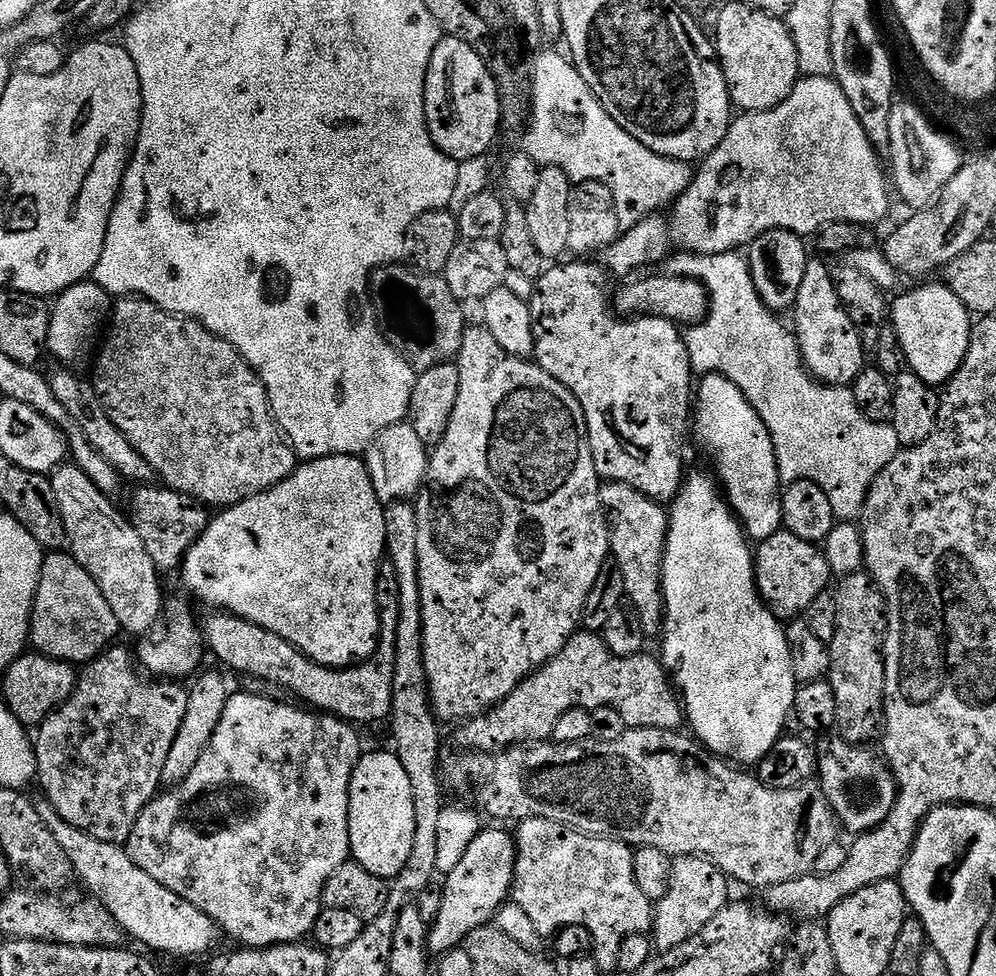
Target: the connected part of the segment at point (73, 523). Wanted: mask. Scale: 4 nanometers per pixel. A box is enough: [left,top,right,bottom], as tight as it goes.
[51,462,164,632]

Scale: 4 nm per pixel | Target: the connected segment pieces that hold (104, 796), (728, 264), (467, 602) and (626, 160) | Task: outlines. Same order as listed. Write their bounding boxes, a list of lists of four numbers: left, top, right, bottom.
[[34,646,188,845],[671,250,902,522],[414,326,610,722],[522,51,694,229]]

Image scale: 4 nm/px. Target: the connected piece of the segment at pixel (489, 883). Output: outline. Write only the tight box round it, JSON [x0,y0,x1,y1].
[428,826,516,954]

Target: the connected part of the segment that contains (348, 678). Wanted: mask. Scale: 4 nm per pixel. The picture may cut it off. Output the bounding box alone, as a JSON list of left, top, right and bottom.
[202,562,400,725]

